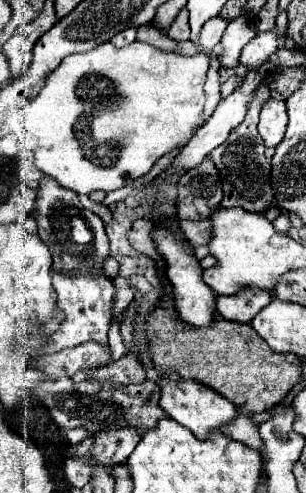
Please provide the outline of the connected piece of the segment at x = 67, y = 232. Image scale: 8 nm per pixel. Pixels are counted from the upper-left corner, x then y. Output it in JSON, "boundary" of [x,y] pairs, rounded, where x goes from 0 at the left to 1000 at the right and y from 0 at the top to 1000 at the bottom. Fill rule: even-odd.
{"boundary":[[[147,357],[134,365],[127,402],[121,402],[121,458],[127,483],[154,495],[173,519],[173,548],[219,556],[337,556],[337,531],[356,519],[356,483],[343,475],[343,454],[324,438],[278,426],[239,394],[212,385],[173,361]]]}

